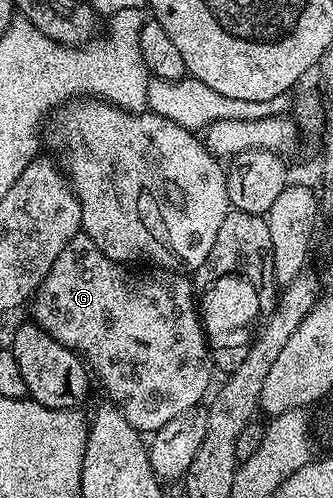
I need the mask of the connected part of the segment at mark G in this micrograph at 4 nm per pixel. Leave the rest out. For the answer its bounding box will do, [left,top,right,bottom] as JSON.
[30,231,213,435]

